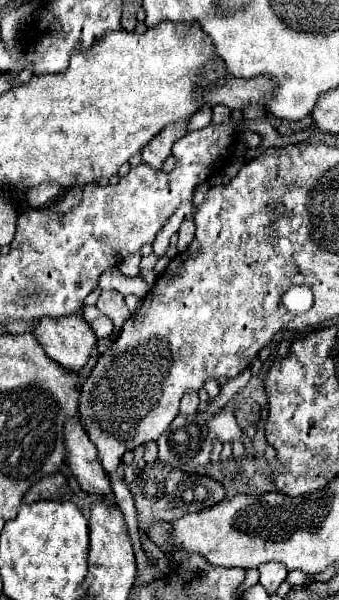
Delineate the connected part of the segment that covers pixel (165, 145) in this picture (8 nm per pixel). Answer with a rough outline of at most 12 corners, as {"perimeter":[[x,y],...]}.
{"perimeter":[[187,124],[167,126],[145,148],[143,164],[161,170],[171,146],[187,132]]}

